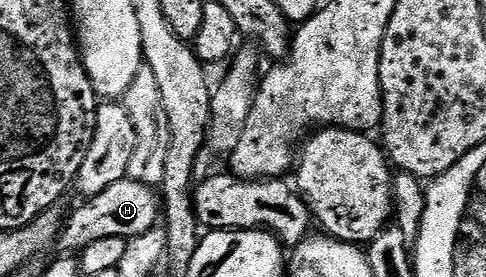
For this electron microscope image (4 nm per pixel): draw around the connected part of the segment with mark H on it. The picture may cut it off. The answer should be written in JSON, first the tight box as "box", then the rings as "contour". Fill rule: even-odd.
{"box":[54,177,158,253],"contour":[[[125,177],[115,181],[92,198],[85,198],[81,207],[73,209],[63,221],[63,226],[55,238],[54,247],[60,253],[80,253],[88,245],[102,237],[120,237],[132,240],[136,235],[144,234],[157,226],[158,195],[151,186],[138,180]]]}

